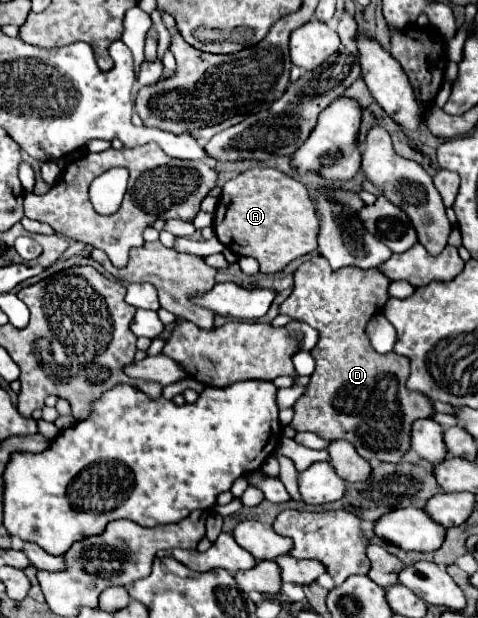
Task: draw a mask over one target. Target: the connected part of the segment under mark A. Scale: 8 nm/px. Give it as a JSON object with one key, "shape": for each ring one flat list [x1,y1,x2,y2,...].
{"shape":[[254,167,230,179,214,213,214,233,236,255,254,257,262,273,282,271,296,257,316,249,318,217,306,187,278,169]]}

